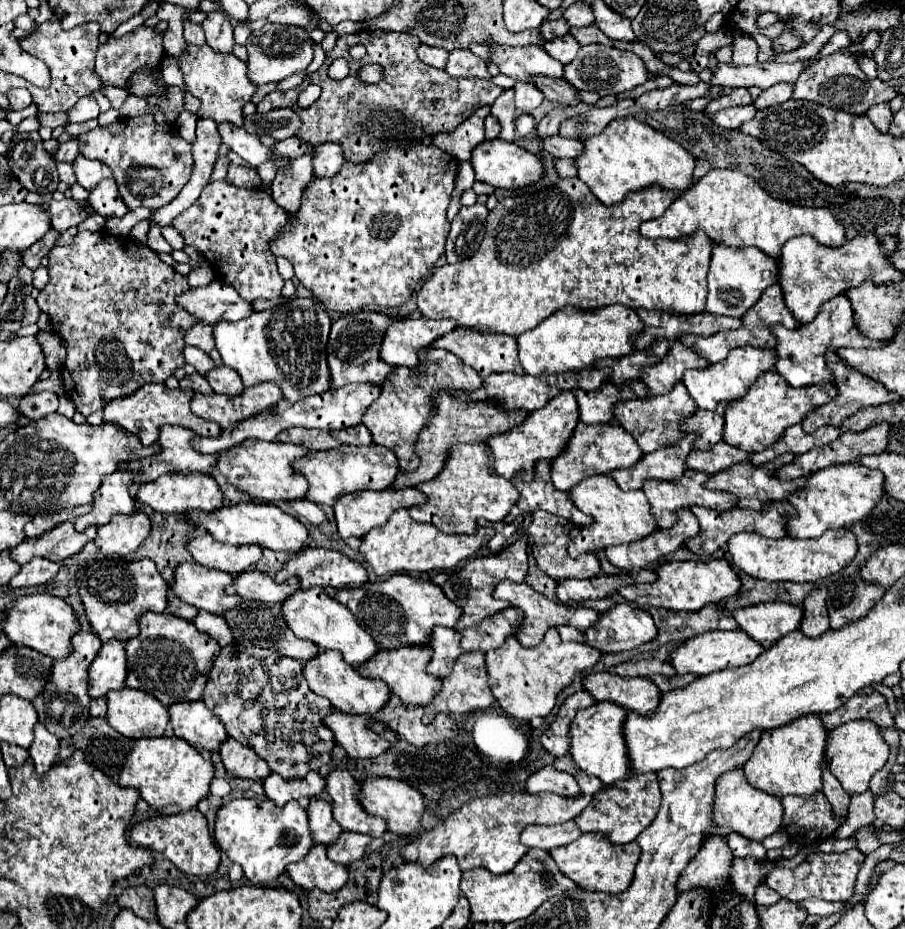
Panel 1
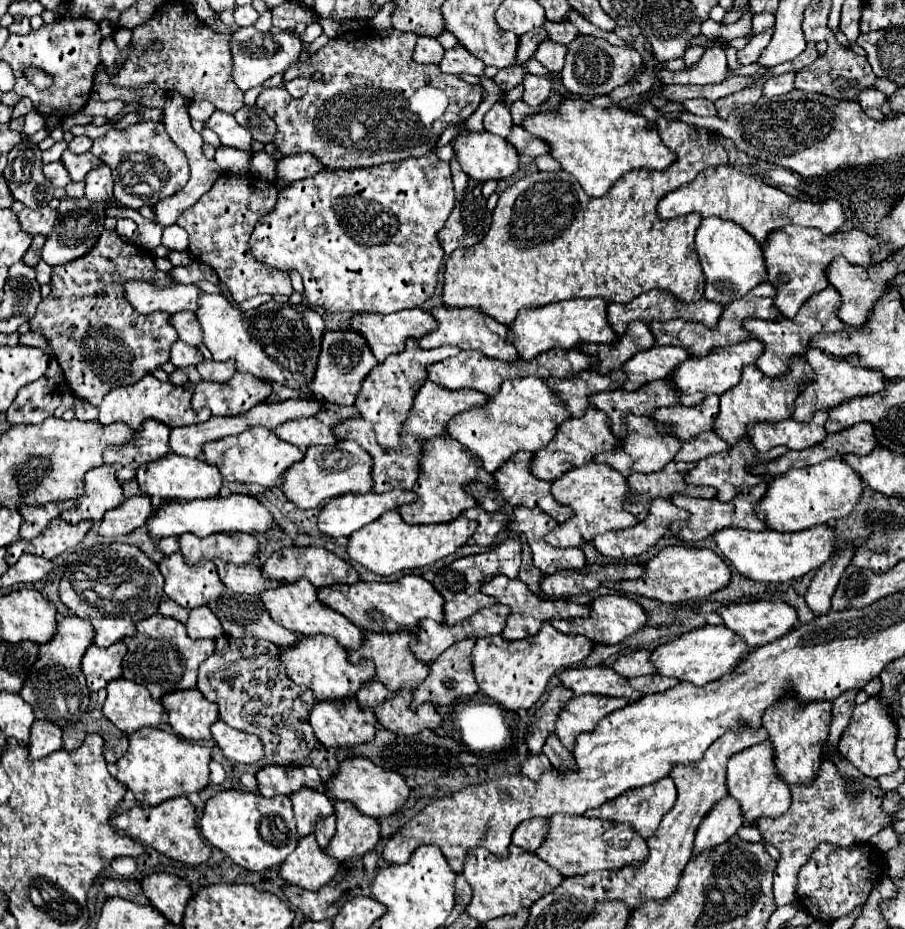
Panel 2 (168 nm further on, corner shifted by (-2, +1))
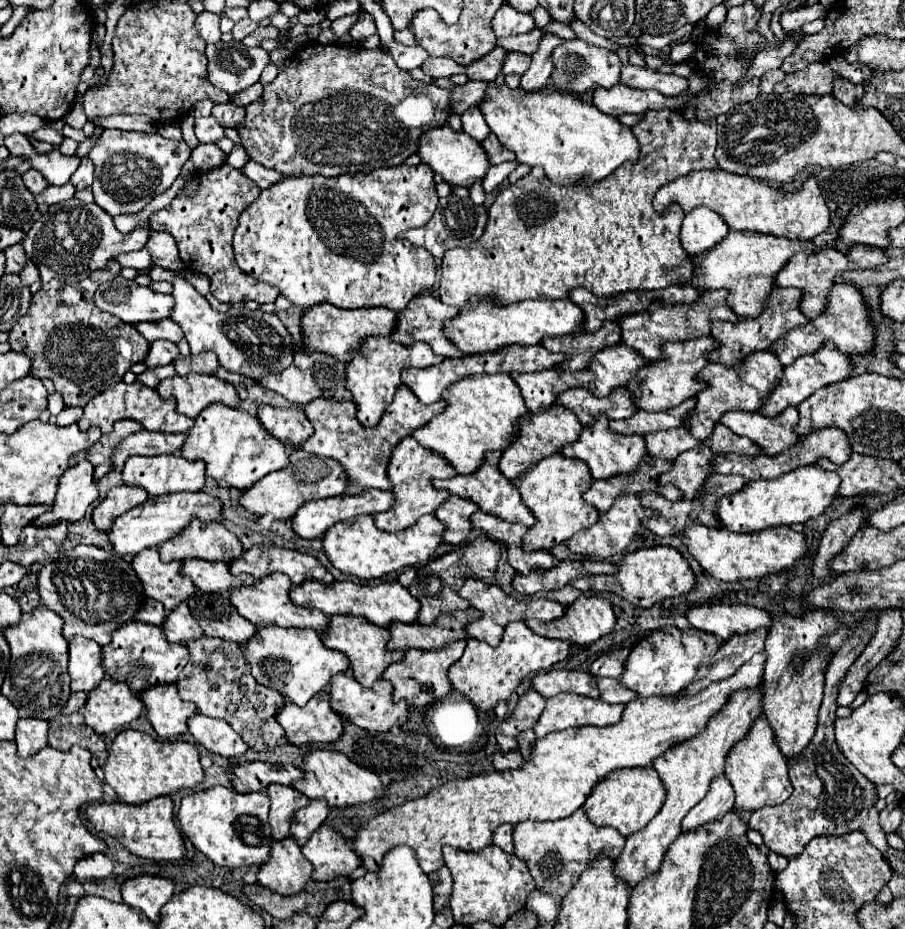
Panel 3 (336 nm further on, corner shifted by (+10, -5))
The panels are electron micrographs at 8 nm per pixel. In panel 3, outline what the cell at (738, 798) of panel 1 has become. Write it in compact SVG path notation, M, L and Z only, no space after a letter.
M763 717L755 721L755 727L751 727L751 735L739 741L731 749L731 755L727 755L725 777L731 779L731 785L735 789L737 811L753 813L763 807L775 807L781 805L791 795L793 789L787 775L787 759L781 755L775 743L775 735Z

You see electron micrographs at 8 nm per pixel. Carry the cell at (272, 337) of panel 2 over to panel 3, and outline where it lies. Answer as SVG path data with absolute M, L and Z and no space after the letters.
M153 267L149 271L149 277L153 281L173 283L175 311L171 311L171 319L183 329L193 355L213 351L219 357L221 367L245 375L253 381L259 381L265 375L277 375L289 365L293 365L293 355L295 355L293 337L275 313L265 313L261 309L241 311L241 307L231 307L227 313L219 313L211 309L209 301L203 295L199 295L193 285L173 275L171 271L163 267Z

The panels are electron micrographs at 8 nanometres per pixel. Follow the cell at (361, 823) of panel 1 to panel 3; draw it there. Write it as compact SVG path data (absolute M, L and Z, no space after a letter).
M321 825L307 845L303 855L313 863L315 881L331 881L337 875L351 875L361 865L361 857L347 839L331 825Z

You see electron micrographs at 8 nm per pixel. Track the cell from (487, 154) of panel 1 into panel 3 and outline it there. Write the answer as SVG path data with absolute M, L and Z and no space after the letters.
M449 125L445 127L437 127L431 131L423 133L423 139L419 139L419 155L423 159L423 163L431 165L431 169L435 173L439 173L443 177L443 181L447 181L453 187L471 187L473 183L479 183L485 179L491 163L489 163L489 155L485 153L483 145L479 141L475 141L471 135L467 135L465 131L453 131Z

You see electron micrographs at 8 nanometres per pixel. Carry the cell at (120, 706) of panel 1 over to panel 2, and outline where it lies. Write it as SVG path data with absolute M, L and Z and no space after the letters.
M119 677L105 689L107 699L101 711L123 733L131 735L141 727L157 727L161 723L165 709L143 685Z

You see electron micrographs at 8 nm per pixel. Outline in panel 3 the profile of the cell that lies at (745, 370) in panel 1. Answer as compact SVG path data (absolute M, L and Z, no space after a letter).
M711 337L691 339L687 343L669 343L667 347L663 347L667 351L667 359L663 359L659 363L651 363L651 367L641 371L637 381L629 383L627 389L631 393L635 393L635 403L639 403L641 409L667 411L669 407L675 407L689 397L695 397L699 391L703 391L707 387L707 383L699 381L699 373L709 363L705 355L715 351L717 347L719 347L719 341L715 341Z

